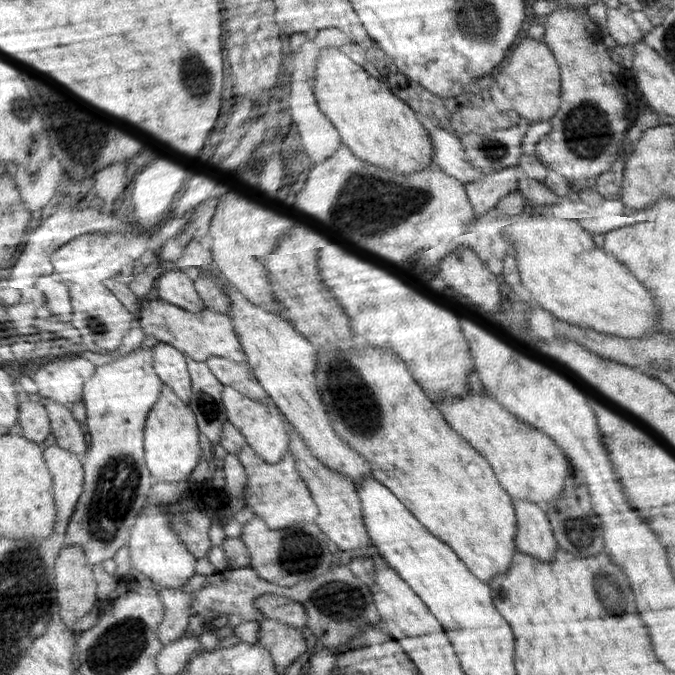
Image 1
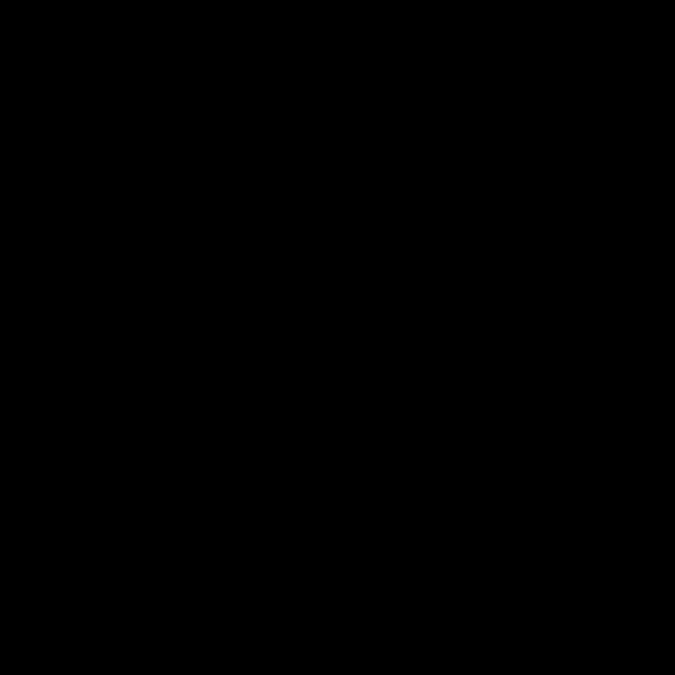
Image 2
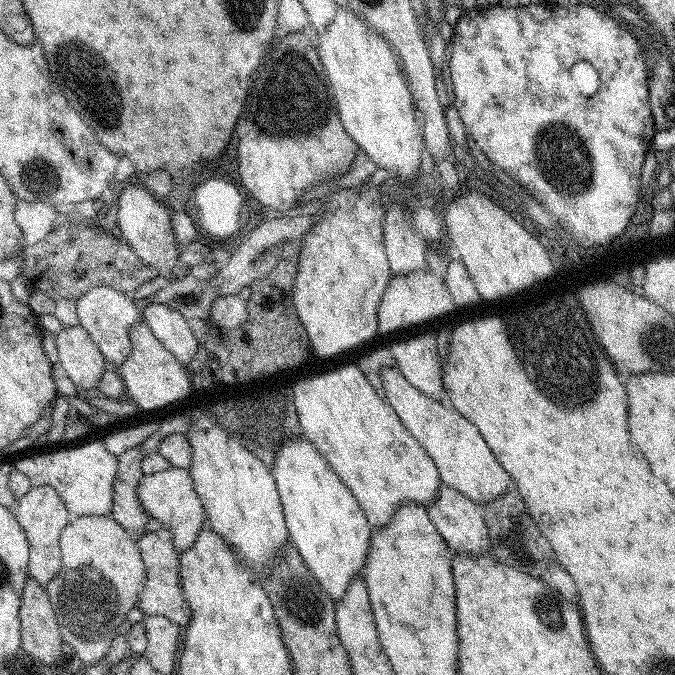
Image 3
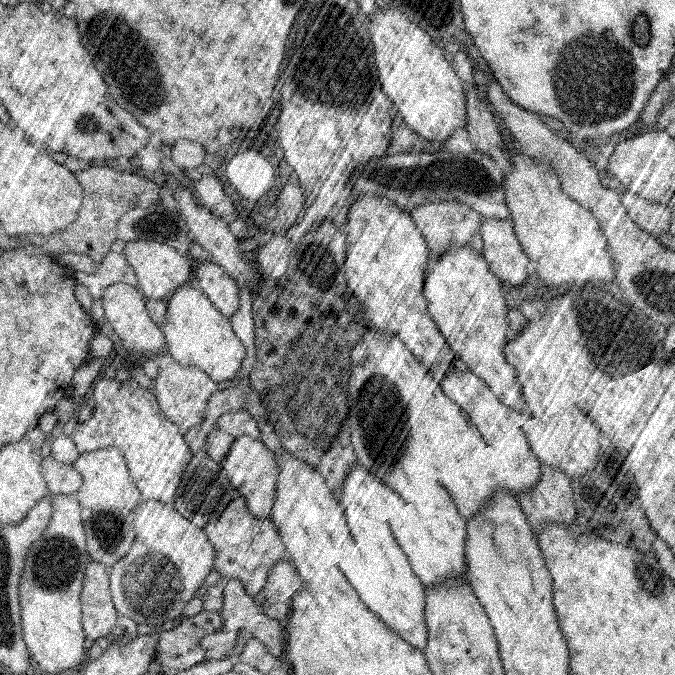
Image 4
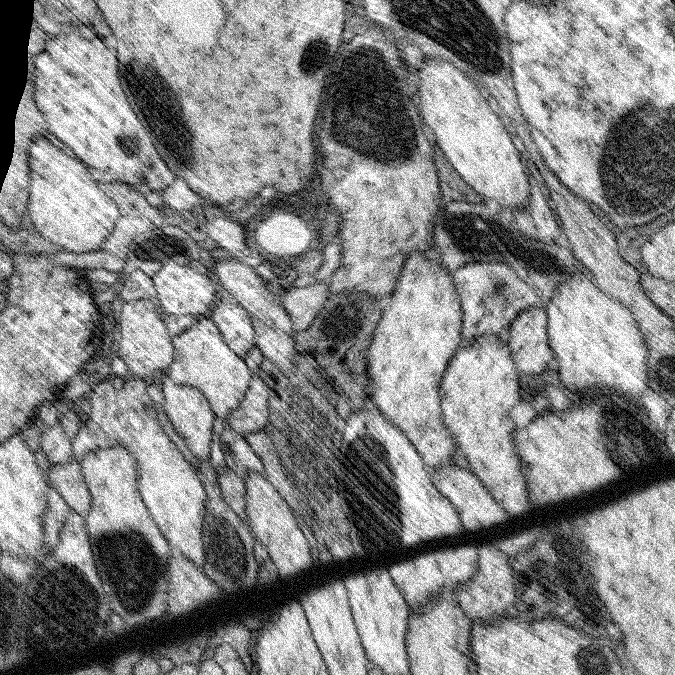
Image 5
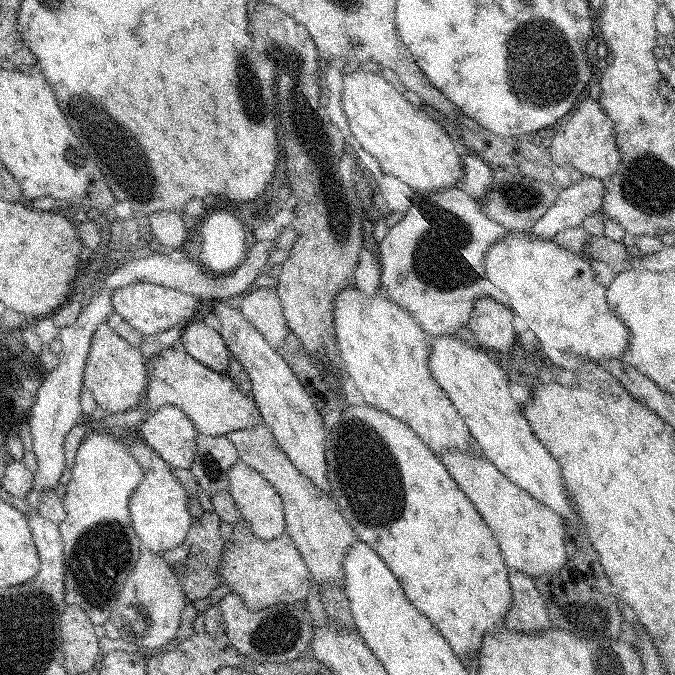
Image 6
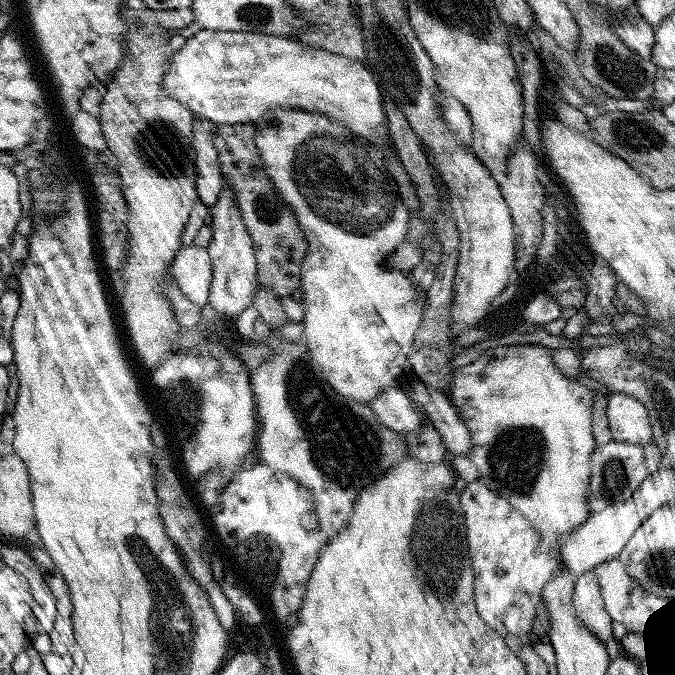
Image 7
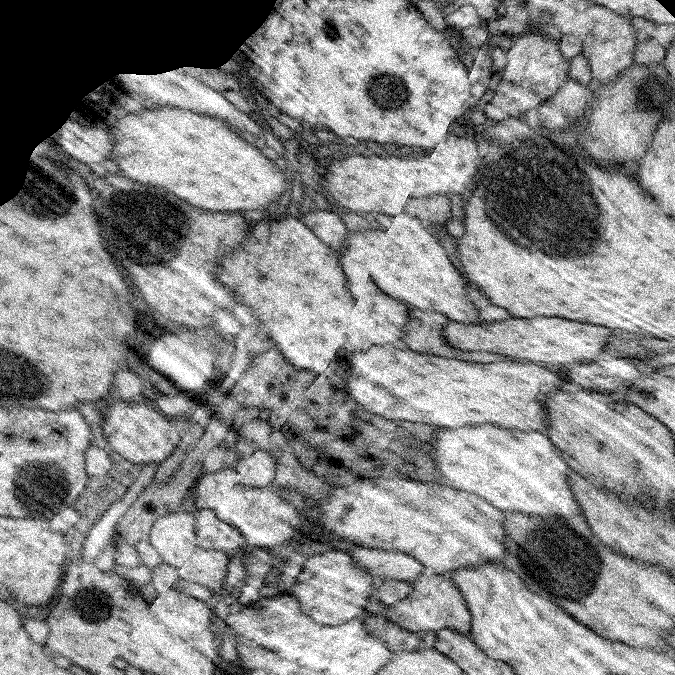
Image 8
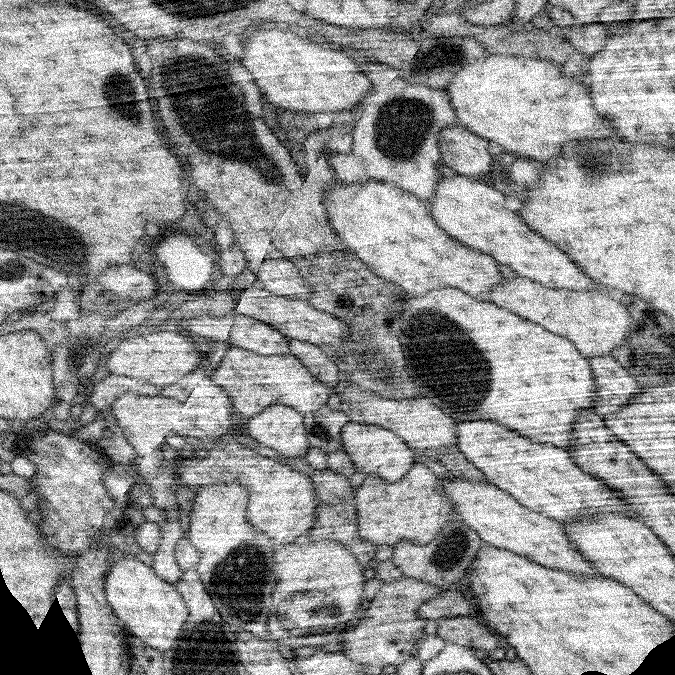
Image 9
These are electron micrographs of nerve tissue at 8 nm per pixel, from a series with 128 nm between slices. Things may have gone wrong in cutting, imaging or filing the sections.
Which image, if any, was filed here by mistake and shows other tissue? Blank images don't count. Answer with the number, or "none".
7

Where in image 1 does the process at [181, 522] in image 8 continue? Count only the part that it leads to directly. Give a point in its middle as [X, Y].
[87, 261]

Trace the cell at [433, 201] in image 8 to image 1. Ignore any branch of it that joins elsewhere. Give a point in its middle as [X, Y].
[464, 272]

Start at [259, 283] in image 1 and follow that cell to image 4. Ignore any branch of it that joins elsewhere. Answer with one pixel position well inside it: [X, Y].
[273, 259]

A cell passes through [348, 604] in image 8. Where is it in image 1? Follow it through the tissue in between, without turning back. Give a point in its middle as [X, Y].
[170, 365]

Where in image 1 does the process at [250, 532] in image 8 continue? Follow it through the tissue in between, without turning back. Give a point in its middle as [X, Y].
[199, 335]

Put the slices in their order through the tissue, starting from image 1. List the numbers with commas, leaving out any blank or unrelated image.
1, 6, 9, 5, 4, 3, 8

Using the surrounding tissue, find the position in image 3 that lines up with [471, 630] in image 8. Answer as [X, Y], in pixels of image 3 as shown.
[171, 554]

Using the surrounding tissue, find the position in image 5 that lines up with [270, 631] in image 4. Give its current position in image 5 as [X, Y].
[232, 636]

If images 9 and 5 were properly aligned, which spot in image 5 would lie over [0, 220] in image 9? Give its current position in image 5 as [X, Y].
[151, 102]

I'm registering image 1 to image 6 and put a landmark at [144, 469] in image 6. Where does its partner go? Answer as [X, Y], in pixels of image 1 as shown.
[146, 399]

